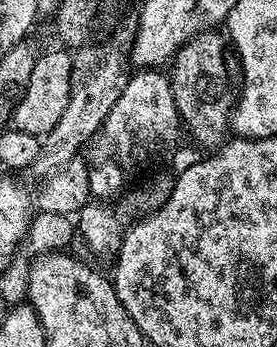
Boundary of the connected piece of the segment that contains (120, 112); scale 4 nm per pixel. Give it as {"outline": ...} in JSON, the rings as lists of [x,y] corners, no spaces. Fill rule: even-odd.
{"outline":[[[141,69],[133,73],[98,134],[100,138],[104,137],[109,152],[120,162],[148,162],[166,153],[179,140],[180,134],[182,138],[180,113],[174,104],[168,74],[159,69]]]}

